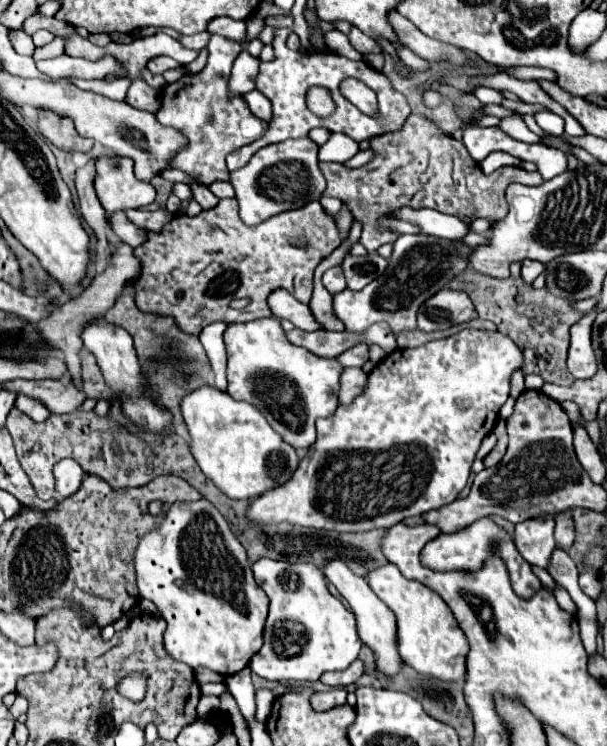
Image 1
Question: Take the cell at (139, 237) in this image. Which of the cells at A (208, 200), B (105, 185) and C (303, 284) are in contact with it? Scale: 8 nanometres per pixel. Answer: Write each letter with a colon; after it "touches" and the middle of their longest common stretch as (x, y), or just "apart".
A: apart
B: touches (117, 211)
C: touches (143, 242)

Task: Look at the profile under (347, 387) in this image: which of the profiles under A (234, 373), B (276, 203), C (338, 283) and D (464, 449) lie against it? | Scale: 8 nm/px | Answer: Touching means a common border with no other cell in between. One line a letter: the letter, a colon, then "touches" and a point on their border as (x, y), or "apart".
A: touches (339, 386)
B: apart
C: apart
D: touches (357, 396)

